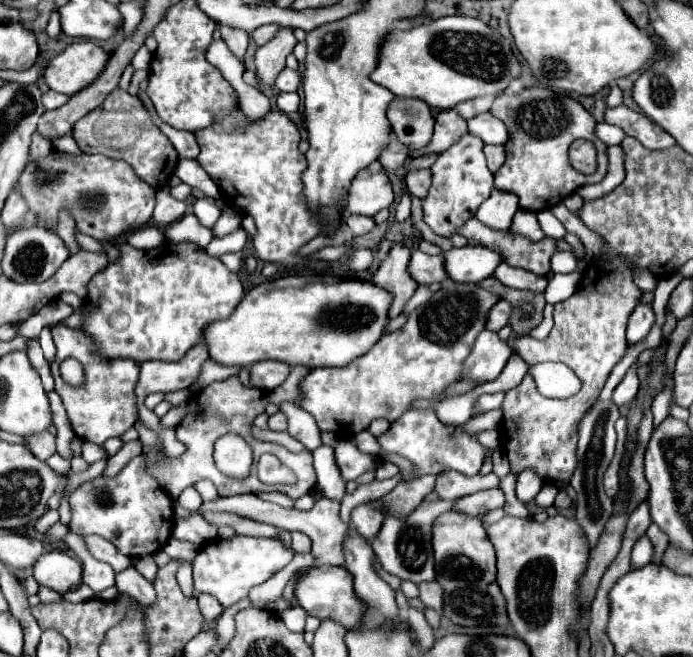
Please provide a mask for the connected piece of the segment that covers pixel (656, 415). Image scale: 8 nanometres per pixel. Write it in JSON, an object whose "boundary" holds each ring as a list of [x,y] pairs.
{"boundary":[[[661,391],[661,393],[653,399],[653,427],[659,427],[661,421],[667,417],[667,409],[669,409],[671,397],[673,397],[671,391]]]}

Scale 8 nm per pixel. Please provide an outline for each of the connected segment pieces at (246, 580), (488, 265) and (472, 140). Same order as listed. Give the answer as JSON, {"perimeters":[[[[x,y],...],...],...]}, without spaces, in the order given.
{"perimeters":[[[[233,535],[231,539],[217,539],[201,547],[193,559],[195,593],[213,593],[223,607],[231,607],[245,599],[251,587],[265,583],[277,571],[281,571],[291,559],[293,549],[287,549],[279,539]]],[[[467,245],[463,249],[451,249],[445,253],[445,269],[453,281],[481,283],[491,277],[503,257],[483,245]]],[[[467,133],[465,137],[461,137],[461,141],[443,151],[431,167],[433,183],[429,195],[423,199],[423,221],[441,237],[455,235],[457,229],[475,215],[477,207],[493,191],[493,175],[485,165],[485,155],[481,149],[481,139]]]]}

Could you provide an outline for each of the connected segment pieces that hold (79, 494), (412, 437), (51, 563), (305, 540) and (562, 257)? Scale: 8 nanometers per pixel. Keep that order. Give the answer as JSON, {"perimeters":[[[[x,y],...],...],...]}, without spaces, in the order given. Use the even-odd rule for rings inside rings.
{"perimeters":[[[[139,455],[127,463],[127,467],[113,479],[97,477],[89,483],[83,483],[73,491],[69,497],[71,503],[71,523],[69,529],[77,535],[99,535],[117,547],[119,553],[137,559],[145,555],[153,555],[169,541],[173,525],[175,525],[175,511],[173,501],[165,493],[165,489],[153,481],[147,471],[145,457]]],[[[411,409],[411,411],[403,413],[397,421],[391,423],[387,433],[377,437],[377,441],[383,451],[397,453],[397,455],[409,459],[419,469],[421,475],[435,473],[441,469],[453,469],[467,477],[473,477],[479,473],[483,459],[485,459],[485,451],[487,451],[473,437],[463,433],[461,427],[443,425],[435,417],[435,413],[431,413],[427,409]]],[[[49,551],[39,557],[31,569],[31,575],[39,585],[63,595],[81,585],[81,561],[67,553]]],[[[291,533],[291,547],[297,551],[297,553],[305,553],[305,551],[311,551],[311,541],[309,537],[305,537],[305,533]]],[[[555,251],[551,257],[553,273],[573,273],[579,269],[579,263],[571,251]]]]}

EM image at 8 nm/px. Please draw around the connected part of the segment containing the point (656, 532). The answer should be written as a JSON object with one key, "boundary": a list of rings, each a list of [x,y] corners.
{"boundary":[[[652,523],[647,532],[647,537],[653,544],[654,547],[654,556],[652,559],[652,563],[656,565],[660,565],[662,563],[662,556],[668,546],[668,538],[661,529],[655,523]]]}

